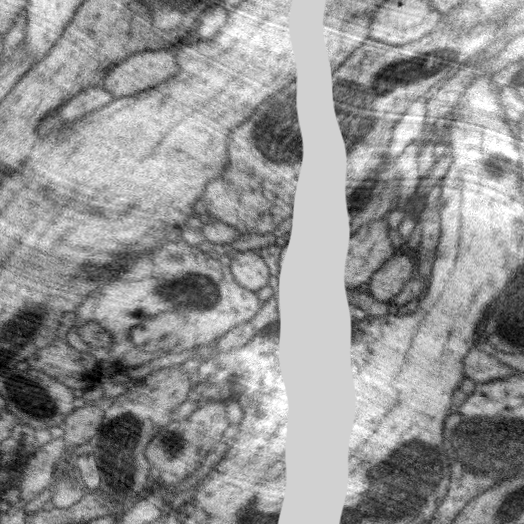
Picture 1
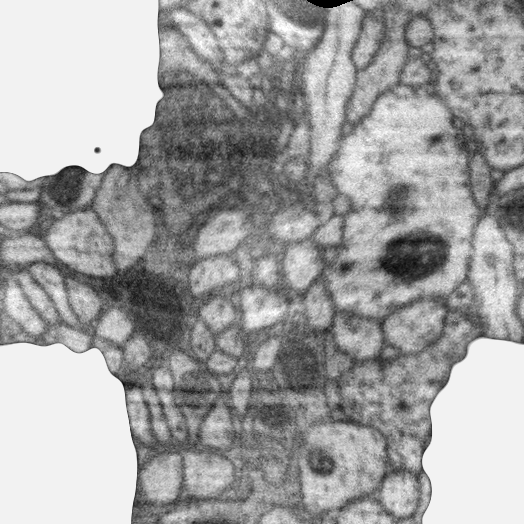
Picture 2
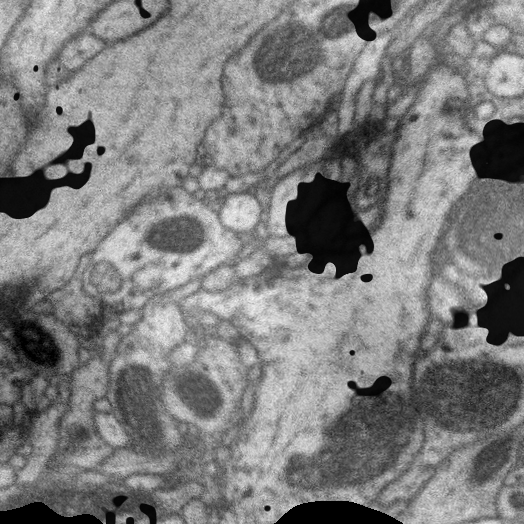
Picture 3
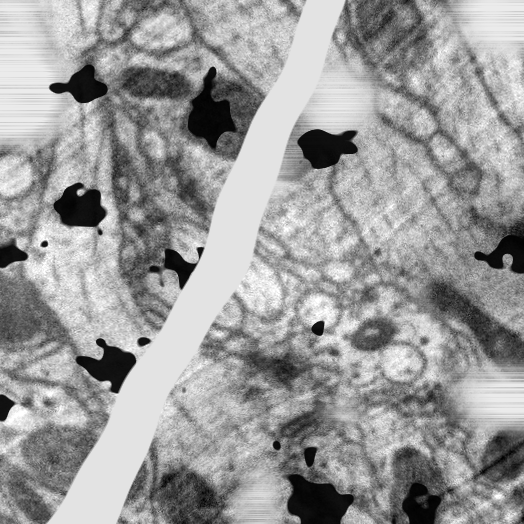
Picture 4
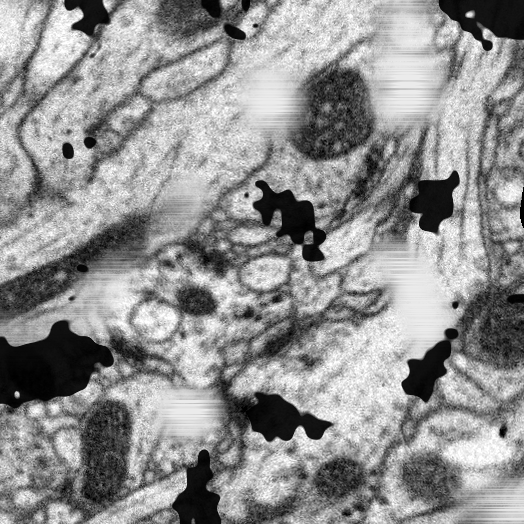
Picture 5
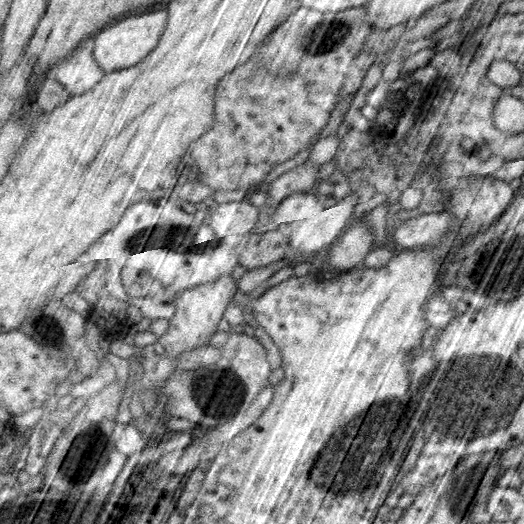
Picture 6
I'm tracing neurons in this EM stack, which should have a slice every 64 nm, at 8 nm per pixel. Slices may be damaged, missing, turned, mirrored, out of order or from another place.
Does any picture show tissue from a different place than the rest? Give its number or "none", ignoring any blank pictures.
2

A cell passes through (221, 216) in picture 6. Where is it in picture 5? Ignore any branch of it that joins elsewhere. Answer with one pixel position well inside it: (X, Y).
(270, 273)

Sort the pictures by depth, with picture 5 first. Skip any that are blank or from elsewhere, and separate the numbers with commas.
5, 4, 1, 3, 6

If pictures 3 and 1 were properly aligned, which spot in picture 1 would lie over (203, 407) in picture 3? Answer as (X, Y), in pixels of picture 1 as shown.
(171, 455)

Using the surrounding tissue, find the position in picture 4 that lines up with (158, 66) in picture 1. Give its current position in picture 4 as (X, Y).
(395, 103)

